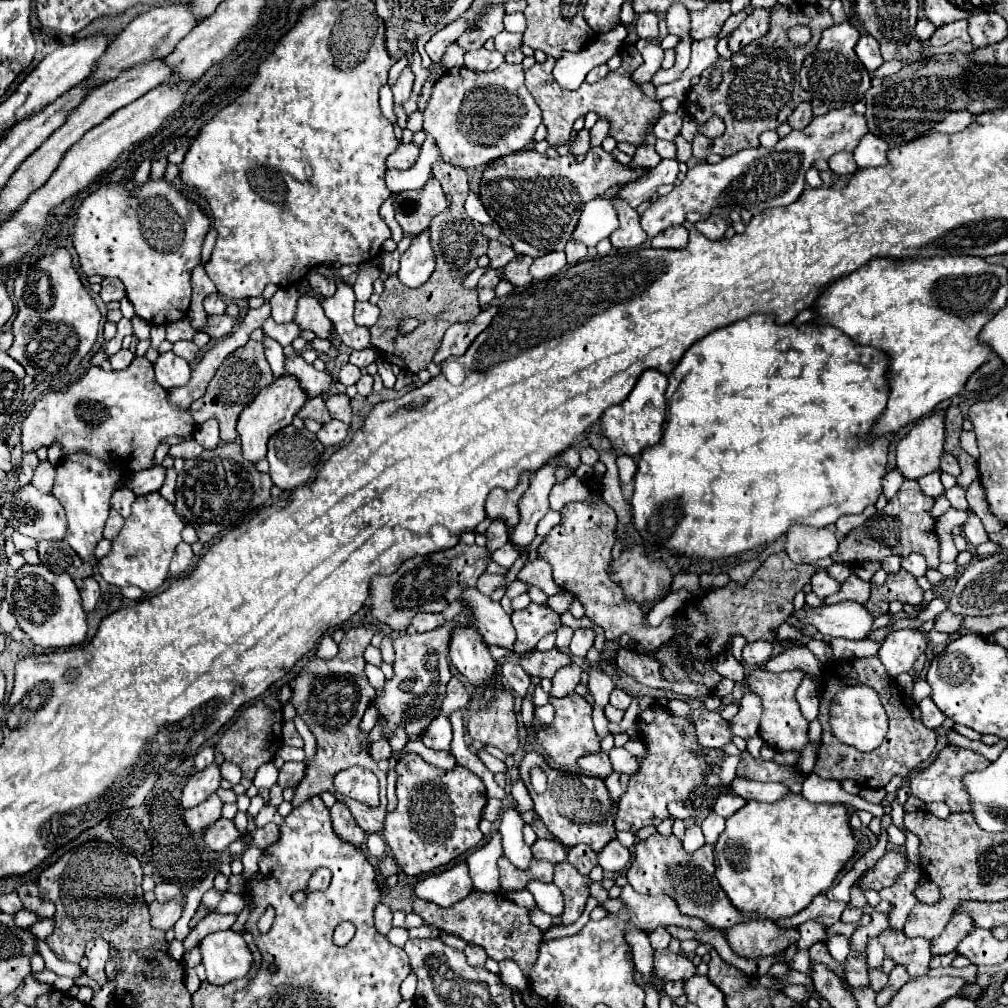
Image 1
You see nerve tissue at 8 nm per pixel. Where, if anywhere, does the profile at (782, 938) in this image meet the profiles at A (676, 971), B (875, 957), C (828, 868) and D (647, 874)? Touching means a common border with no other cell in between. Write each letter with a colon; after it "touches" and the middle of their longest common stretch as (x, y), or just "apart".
A: apart
B: apart
C: touches (765, 919)
D: touches (738, 923)

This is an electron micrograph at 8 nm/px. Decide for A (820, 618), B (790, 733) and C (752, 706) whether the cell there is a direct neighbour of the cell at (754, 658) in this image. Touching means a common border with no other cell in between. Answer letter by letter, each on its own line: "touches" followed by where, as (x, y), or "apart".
A: apart
B: touches (755, 667)
C: apart

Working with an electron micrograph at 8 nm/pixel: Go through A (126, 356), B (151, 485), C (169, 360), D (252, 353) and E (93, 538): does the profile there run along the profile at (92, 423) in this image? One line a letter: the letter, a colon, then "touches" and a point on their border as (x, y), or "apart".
A: touches (127, 366)
B: touches (139, 471)
C: touches (156, 379)
D: touches (192, 416)
E: touches (93, 457)

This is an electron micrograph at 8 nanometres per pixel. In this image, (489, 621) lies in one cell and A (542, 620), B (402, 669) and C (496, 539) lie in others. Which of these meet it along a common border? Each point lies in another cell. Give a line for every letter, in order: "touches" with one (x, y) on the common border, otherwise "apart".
A: touches (515, 632)
B: touches (472, 610)
C: apart

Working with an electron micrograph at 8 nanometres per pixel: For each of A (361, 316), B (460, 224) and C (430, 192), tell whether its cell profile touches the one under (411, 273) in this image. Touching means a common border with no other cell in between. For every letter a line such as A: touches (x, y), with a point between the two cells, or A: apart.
A: apart
B: touches (432, 271)
C: touches (419, 232)

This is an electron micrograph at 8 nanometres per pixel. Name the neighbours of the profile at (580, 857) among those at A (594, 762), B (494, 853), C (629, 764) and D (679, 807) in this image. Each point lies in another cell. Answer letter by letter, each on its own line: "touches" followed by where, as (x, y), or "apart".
A: apart
B: apart
C: apart
D: apart

